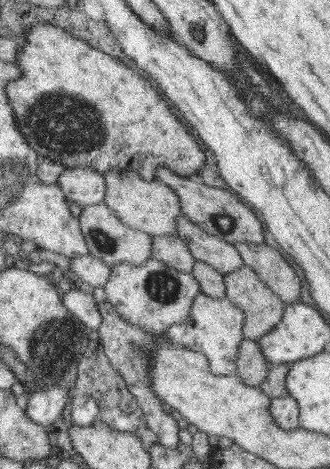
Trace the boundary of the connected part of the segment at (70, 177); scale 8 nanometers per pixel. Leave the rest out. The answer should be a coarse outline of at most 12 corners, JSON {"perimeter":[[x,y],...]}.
{"perimeter":[[66,168],[56,183],[68,201],[100,204],[102,173]]}

